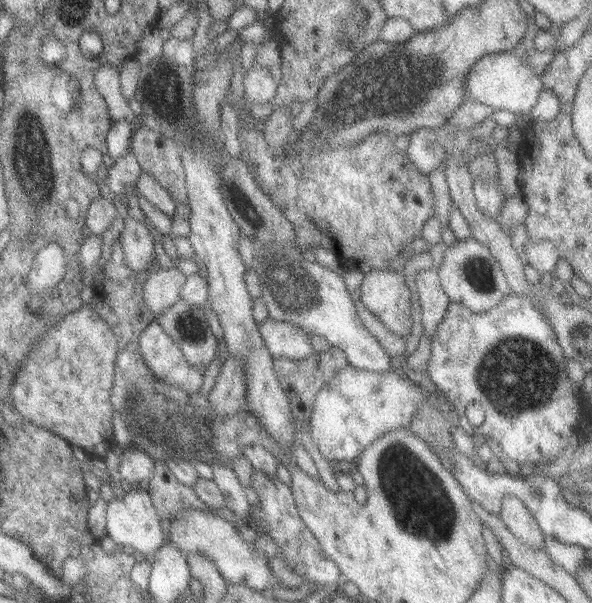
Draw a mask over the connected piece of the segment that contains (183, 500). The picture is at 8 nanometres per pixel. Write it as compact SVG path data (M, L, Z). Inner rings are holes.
M154 461L153 472L146 483L149 484L149 491L147 492L159 519L163 544L169 540L166 528L168 528L170 522L175 520L180 512L190 510L190 508L205 514L218 515L233 525L237 524L237 518L227 509L223 507L220 509L209 508L195 496L191 487L177 482L164 462Z

